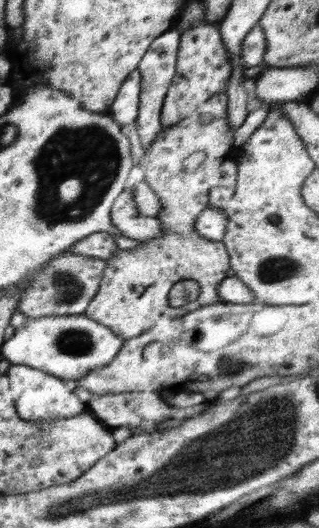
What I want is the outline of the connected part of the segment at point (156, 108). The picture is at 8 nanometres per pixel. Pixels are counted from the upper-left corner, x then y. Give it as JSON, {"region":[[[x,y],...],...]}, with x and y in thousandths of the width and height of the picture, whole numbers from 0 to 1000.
{"region":[[[549,49],[480,76],[426,129],[442,142],[442,178],[436,180],[426,233],[436,265],[455,284],[464,284],[464,280],[483,273],[489,258],[508,248],[502,212],[517,180],[524,178],[536,155],[542,155],[542,144],[549,144],[561,81],[564,63]]]}

